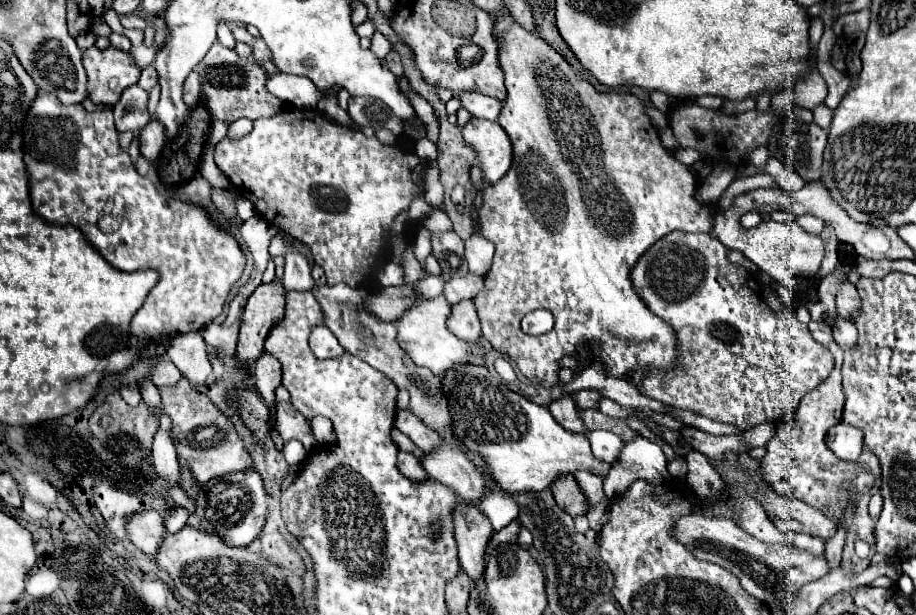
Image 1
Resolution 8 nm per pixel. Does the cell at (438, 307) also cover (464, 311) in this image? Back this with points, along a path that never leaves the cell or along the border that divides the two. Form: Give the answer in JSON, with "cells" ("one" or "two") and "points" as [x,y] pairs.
{"cells":"two","points":[[452,305],[452,314],[448,319],[449,330],[467,342],[479,343]]}

